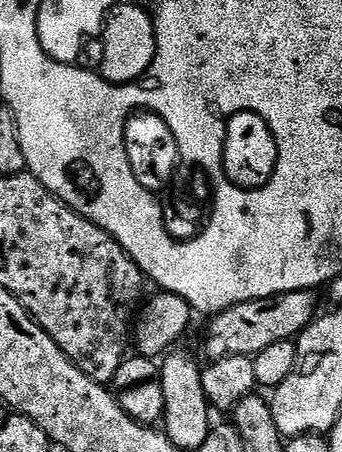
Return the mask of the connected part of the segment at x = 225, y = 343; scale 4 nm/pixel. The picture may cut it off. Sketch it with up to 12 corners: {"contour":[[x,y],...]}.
{"contour":[[313,291],[233,304],[206,328],[211,361],[294,340],[319,315]]}

